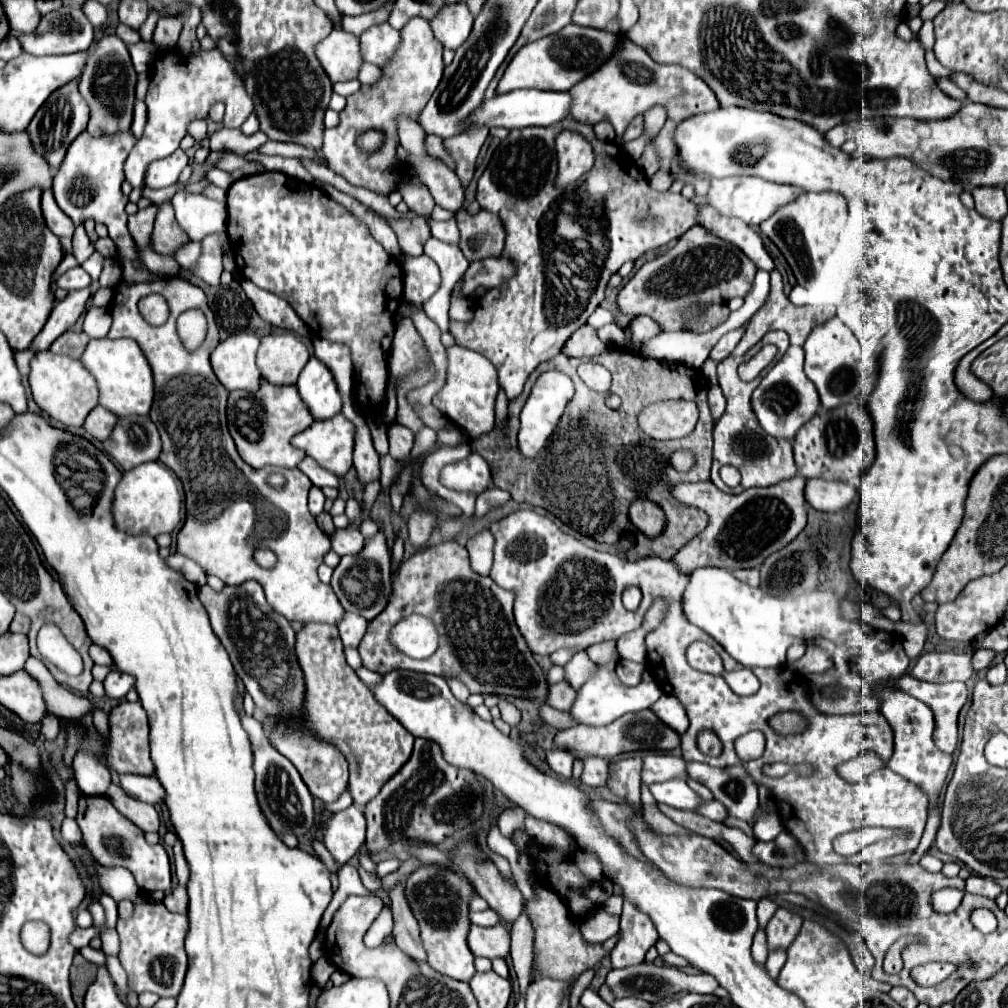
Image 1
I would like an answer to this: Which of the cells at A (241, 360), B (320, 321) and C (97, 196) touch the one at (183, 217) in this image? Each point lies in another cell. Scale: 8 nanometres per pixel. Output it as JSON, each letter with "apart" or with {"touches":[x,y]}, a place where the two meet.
{"A":"apart","B":{"touches":[227,216]},"C":"apart"}

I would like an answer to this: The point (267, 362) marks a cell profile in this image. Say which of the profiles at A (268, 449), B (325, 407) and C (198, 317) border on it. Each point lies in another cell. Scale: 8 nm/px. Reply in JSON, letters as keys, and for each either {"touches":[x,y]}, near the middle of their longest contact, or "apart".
{"A":{"touches":[277,384]},"B":{"touches":[301,370]},"C":"apart"}

